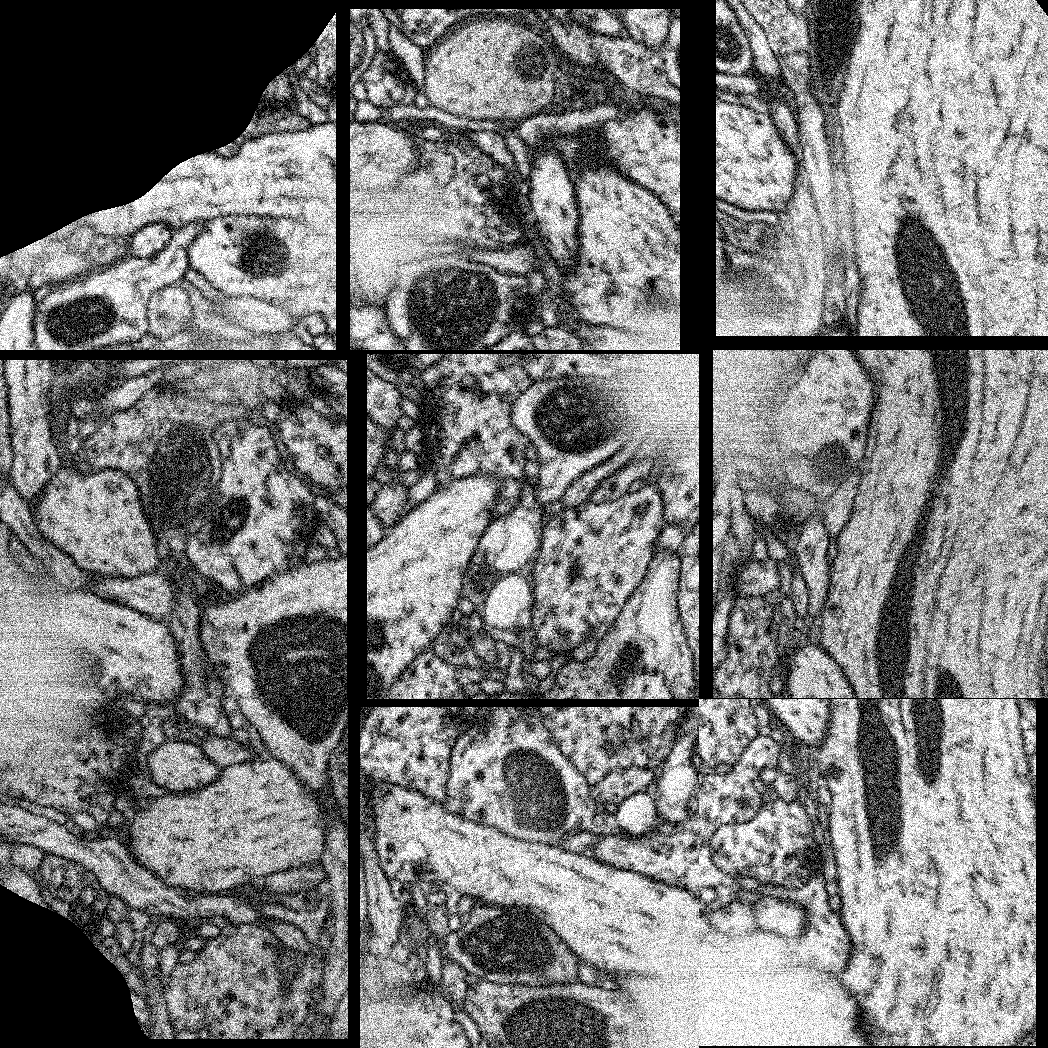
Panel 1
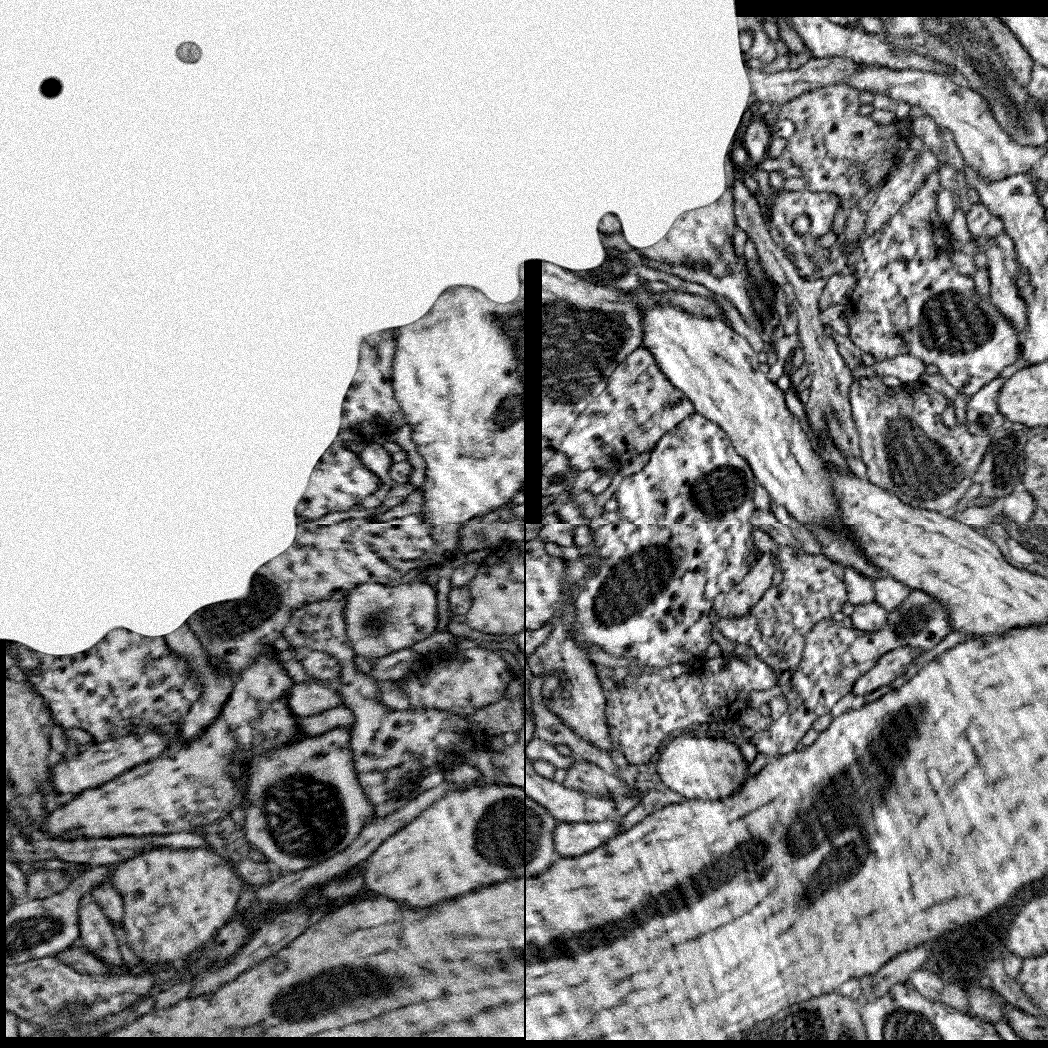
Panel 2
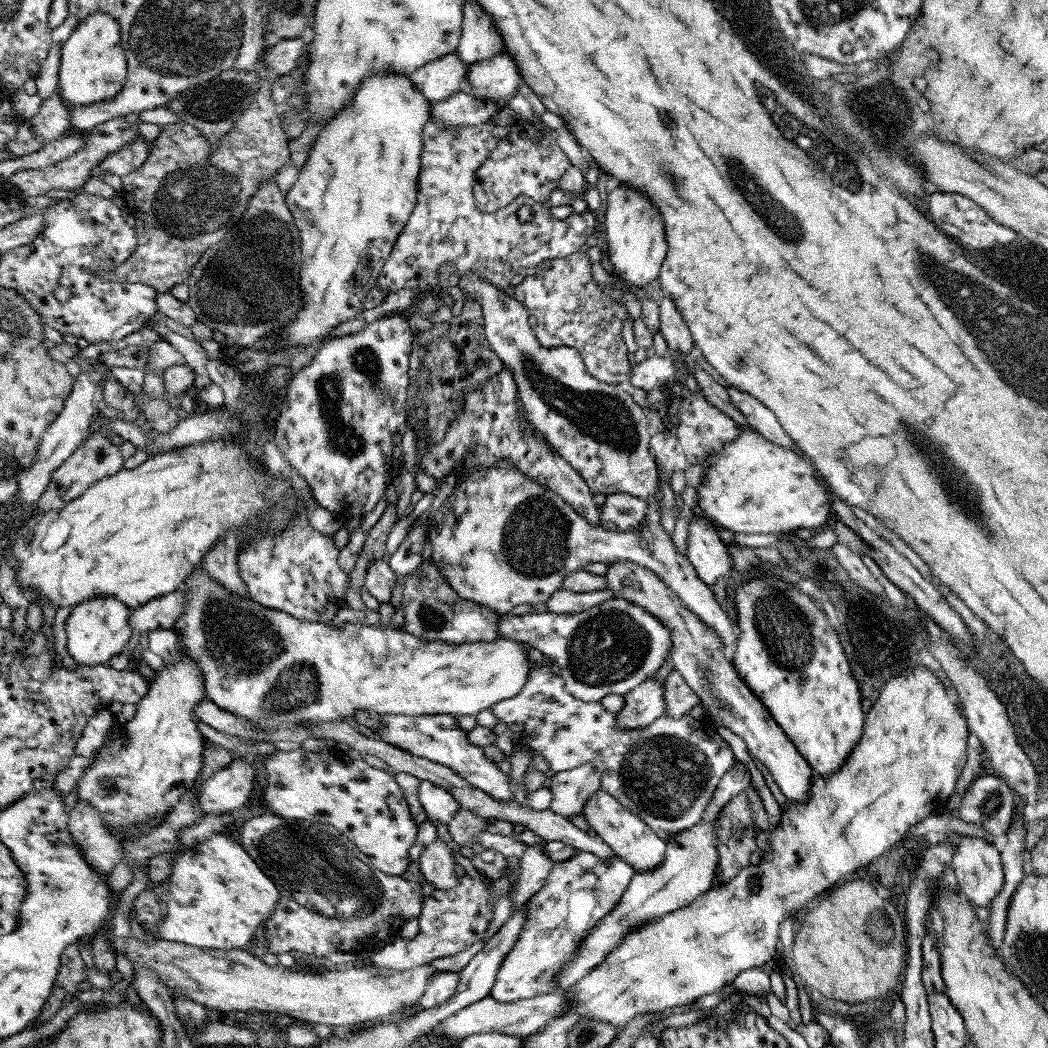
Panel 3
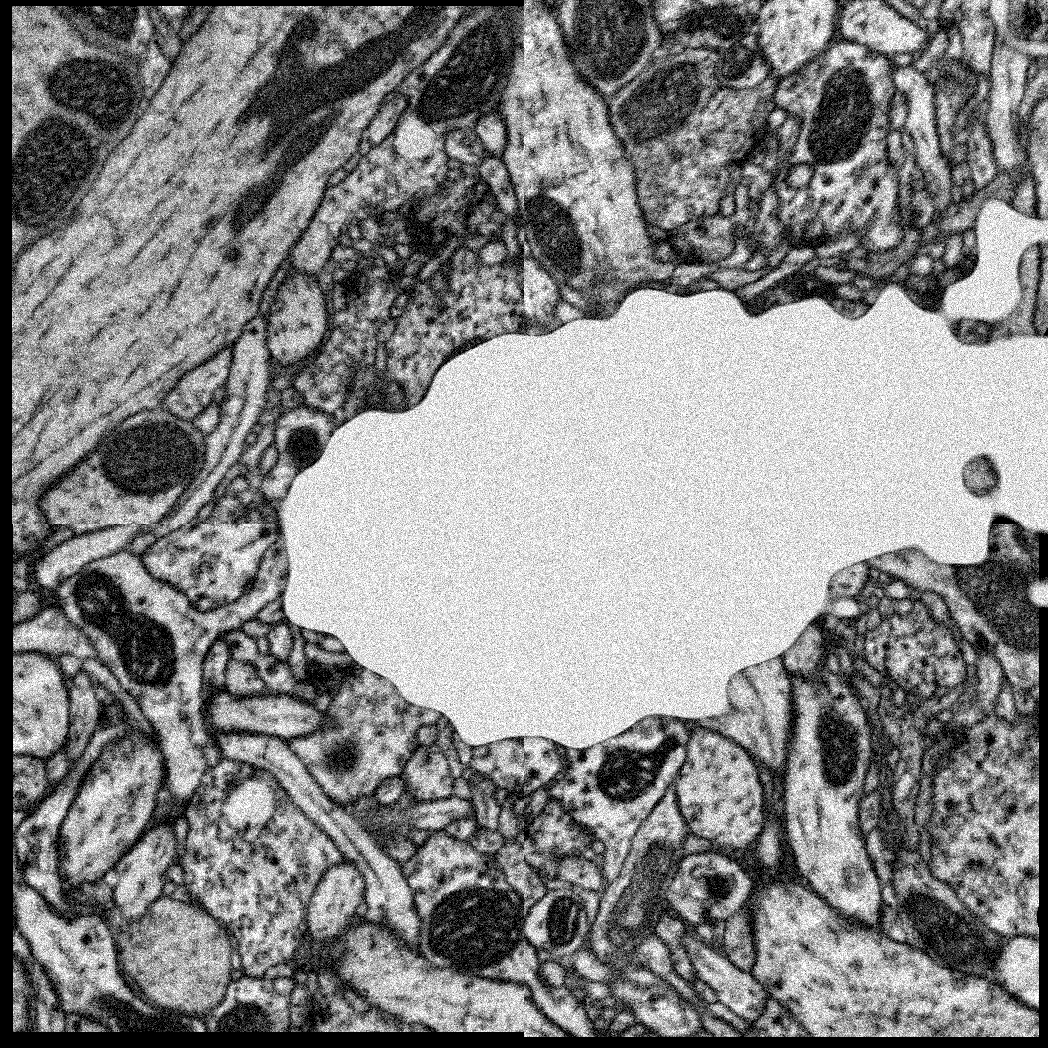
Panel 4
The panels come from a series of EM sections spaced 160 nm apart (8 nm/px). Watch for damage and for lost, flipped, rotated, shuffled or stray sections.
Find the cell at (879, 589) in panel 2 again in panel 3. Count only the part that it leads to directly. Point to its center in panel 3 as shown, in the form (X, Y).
(441, 79)

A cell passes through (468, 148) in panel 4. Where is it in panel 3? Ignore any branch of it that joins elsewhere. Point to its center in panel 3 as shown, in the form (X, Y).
(492, 80)

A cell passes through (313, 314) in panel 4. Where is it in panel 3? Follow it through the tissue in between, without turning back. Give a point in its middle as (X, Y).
(636, 246)

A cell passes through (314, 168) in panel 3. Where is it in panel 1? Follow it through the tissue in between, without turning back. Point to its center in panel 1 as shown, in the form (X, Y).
(617, 920)

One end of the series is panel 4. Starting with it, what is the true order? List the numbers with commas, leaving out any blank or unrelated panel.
4, 2, 1, 3

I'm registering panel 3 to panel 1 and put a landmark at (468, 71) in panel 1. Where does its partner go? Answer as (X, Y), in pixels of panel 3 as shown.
(827, 960)

